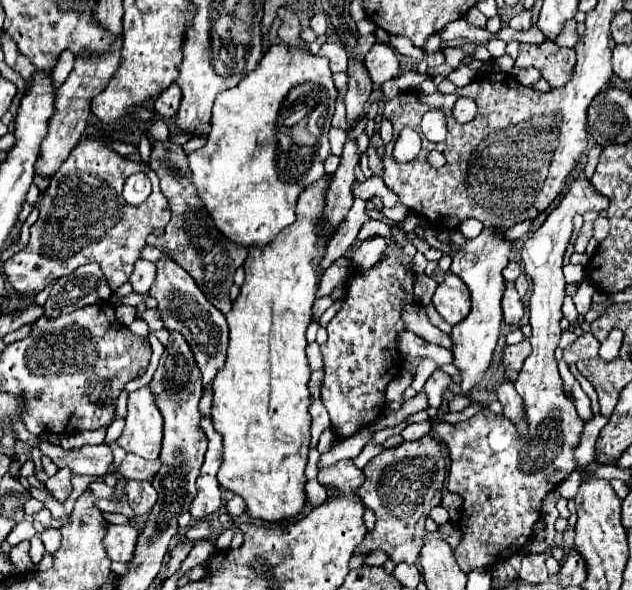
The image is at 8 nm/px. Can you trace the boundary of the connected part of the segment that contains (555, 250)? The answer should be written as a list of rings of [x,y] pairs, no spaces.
[[[580,172],[576,176],[576,180],[572,180],[570,190],[560,200],[560,204],[550,212],[546,222],[534,234],[530,234],[522,246],[520,254],[522,254],[524,272],[532,278],[532,292],[530,292],[532,354],[520,370],[520,376],[516,380],[516,390],[524,400],[528,432],[524,436],[520,436],[516,432],[516,426],[510,420],[506,420],[504,416],[492,414],[486,408],[464,422],[434,424],[434,428],[432,428],[432,434],[440,436],[450,450],[452,466],[450,466],[450,476],[448,476],[448,490],[458,494],[464,500],[460,522],[458,522],[460,532],[462,532],[462,540],[460,540],[458,548],[452,550],[452,554],[454,554],[458,566],[462,568],[462,572],[466,572],[466,574],[476,570],[476,568],[492,568],[494,564],[504,562],[512,554],[520,552],[528,544],[528,540],[532,538],[534,524],[542,518],[540,506],[542,506],[542,500],[546,498],[546,494],[552,492],[558,484],[562,484],[576,470],[574,450],[576,450],[576,444],[580,444],[580,432],[584,430],[584,422],[576,414],[572,400],[566,396],[566,392],[562,388],[558,362],[554,356],[554,350],[558,348],[560,334],[562,334],[560,332],[560,318],[562,318],[562,300],[566,296],[564,294],[566,282],[562,276],[562,262],[564,262],[564,252],[566,252],[568,240],[572,236],[572,218],[576,214],[584,214],[588,210],[602,212],[606,208],[608,208],[608,198],[604,198],[602,194],[596,194],[594,186],[590,182],[586,182],[584,172]]]

